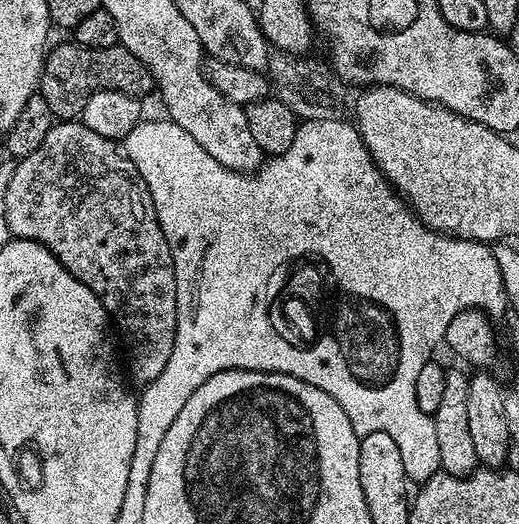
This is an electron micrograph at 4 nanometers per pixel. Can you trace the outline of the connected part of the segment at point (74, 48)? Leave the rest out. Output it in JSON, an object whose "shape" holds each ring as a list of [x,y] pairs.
{"shape":[[[68,41],[60,47],[52,46],[43,60],[43,76],[39,79],[38,94],[49,101],[49,109],[56,120],[71,121],[82,116],[85,101],[98,91],[120,91],[142,96],[142,91],[152,90],[153,80],[146,65],[122,45],[109,49],[82,47],[80,43]]]}

